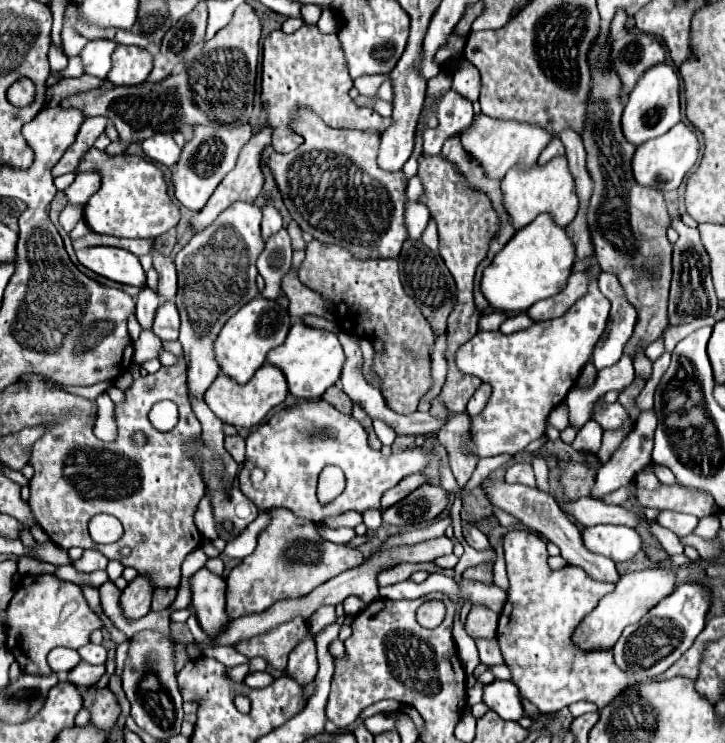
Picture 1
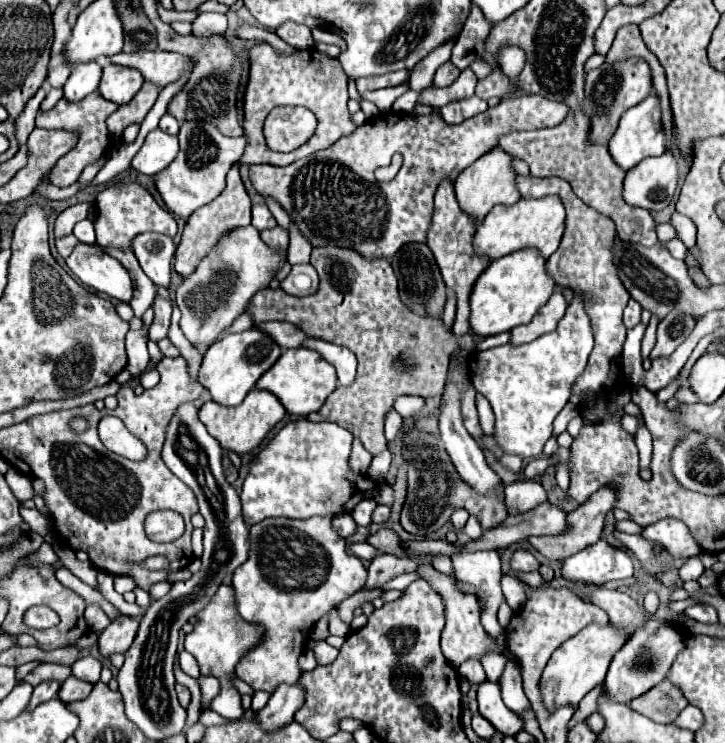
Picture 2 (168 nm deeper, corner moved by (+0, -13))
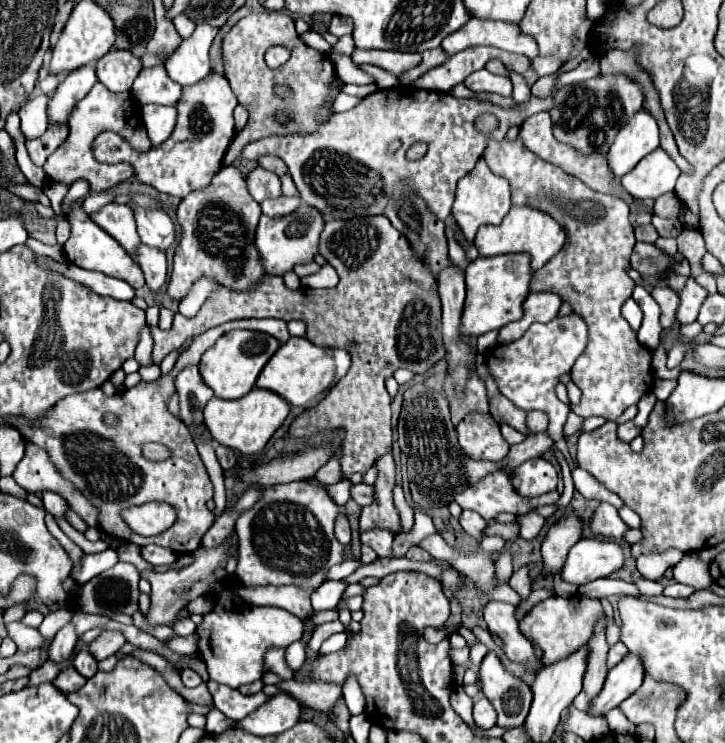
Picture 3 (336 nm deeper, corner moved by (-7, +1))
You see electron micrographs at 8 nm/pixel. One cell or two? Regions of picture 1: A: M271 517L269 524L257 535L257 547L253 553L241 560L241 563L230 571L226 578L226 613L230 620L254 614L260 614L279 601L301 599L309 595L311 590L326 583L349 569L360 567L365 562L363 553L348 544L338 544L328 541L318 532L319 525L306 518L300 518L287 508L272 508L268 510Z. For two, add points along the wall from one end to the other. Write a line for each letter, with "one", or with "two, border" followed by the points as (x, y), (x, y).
A: one

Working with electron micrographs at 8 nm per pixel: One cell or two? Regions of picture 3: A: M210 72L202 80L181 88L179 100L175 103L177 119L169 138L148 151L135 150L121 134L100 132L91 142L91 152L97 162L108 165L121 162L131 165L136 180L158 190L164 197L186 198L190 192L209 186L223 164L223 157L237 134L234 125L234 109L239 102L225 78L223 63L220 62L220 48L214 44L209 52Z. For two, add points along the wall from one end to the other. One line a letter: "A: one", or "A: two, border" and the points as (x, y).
A: one

